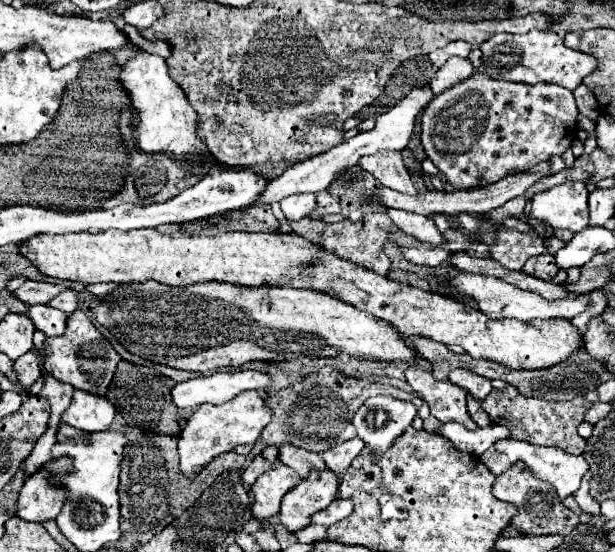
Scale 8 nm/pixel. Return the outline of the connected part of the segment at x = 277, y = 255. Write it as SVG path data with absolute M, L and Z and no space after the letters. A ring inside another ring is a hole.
M140 228L140 230L106 230L98 234L90 232L76 232L76 234L40 234L26 242L22 242L22 254L32 260L34 266L40 268L42 274L48 274L58 280L74 280L82 284L92 282L116 282L116 284L130 284L130 282L146 282L156 280L168 286L186 286L186 284L204 284L204 282L230 282L236 286L292 286L292 288L314 288L318 292L326 292L342 302L348 302L360 310L374 314L380 320L394 324L402 338L408 340L412 334L420 334L424 338L432 338L436 342L444 342L446 346L458 344L462 346L472 358L492 360L510 370L540 370L550 368L560 362L570 360L576 352L582 350L582 340L578 328L566 318L550 318L550 320L536 320L536 322L522 322L514 318L492 320L486 318L484 312L478 308L464 306L462 302L436 294L426 292L422 288L414 288L402 282L394 282L390 278L382 278L362 266L356 266L348 260L342 260L330 252L324 252L316 244L308 242L298 234L248 234L248 232L220 232L212 236L192 236L192 234L162 234L154 228Z

